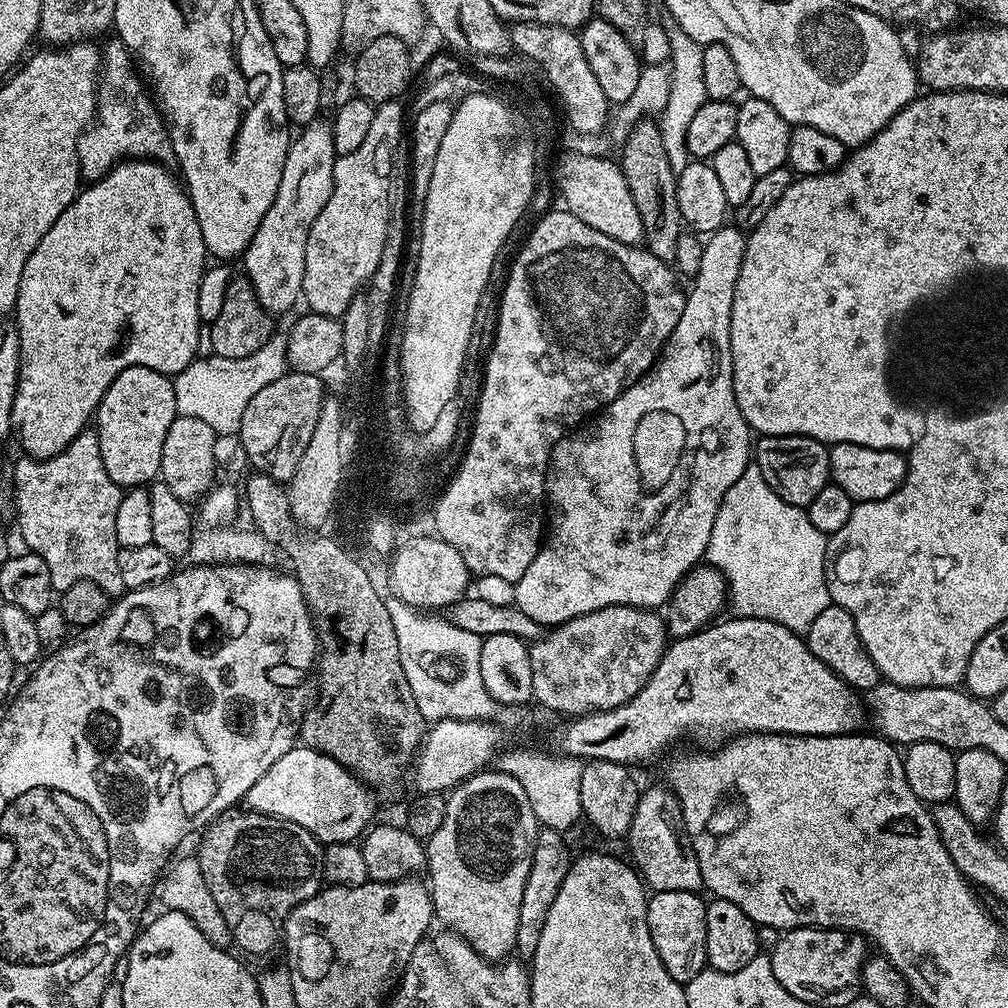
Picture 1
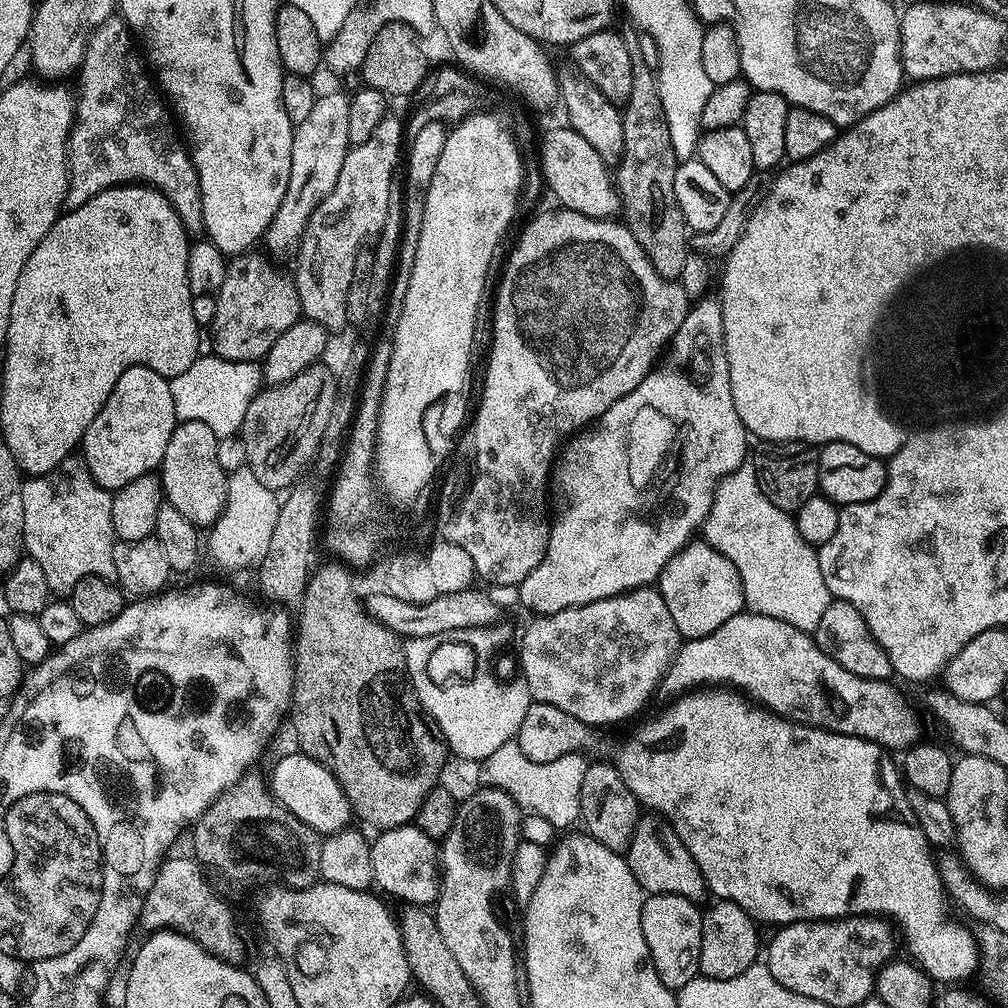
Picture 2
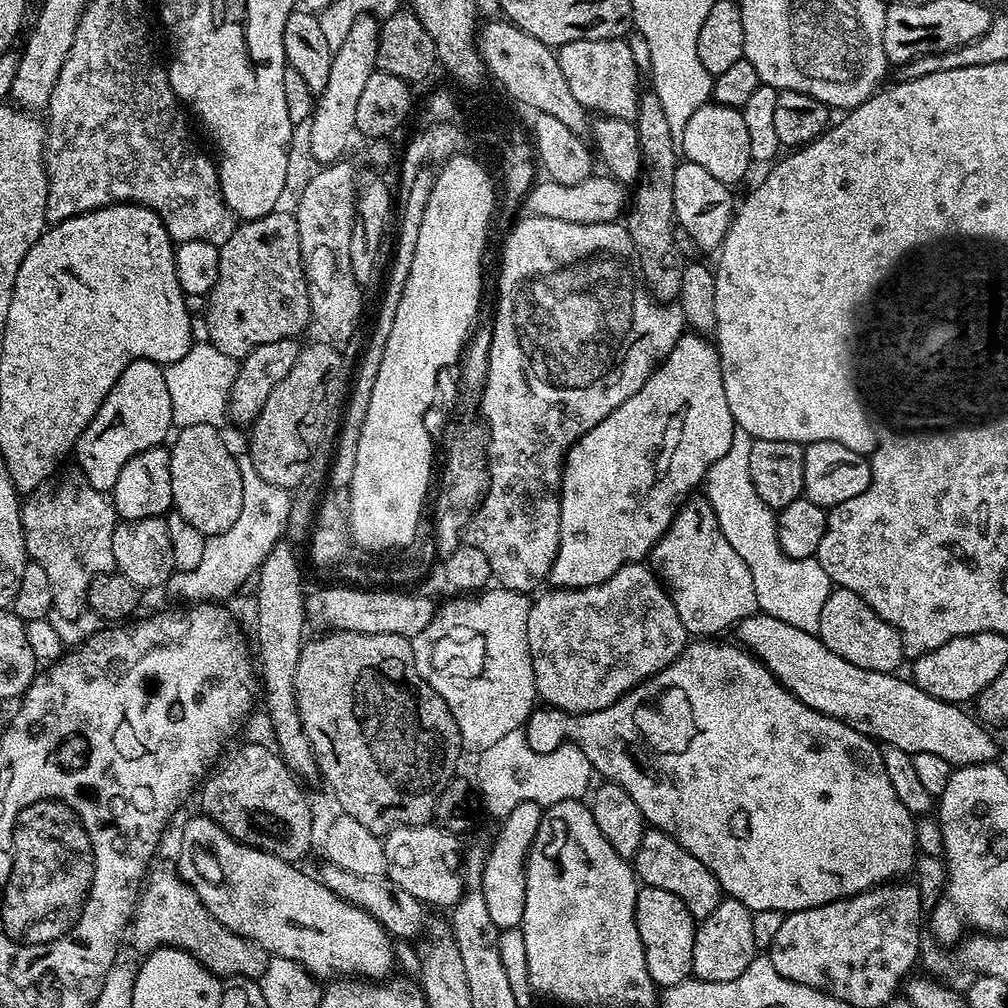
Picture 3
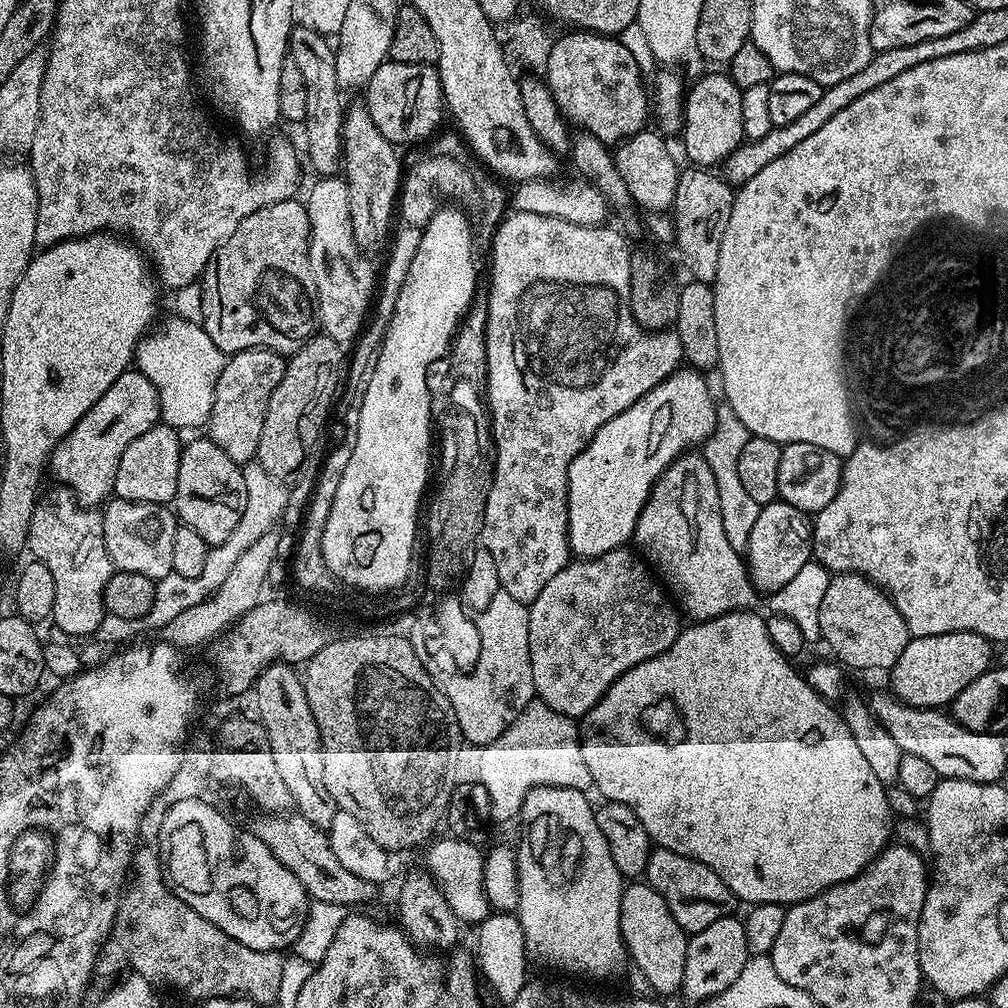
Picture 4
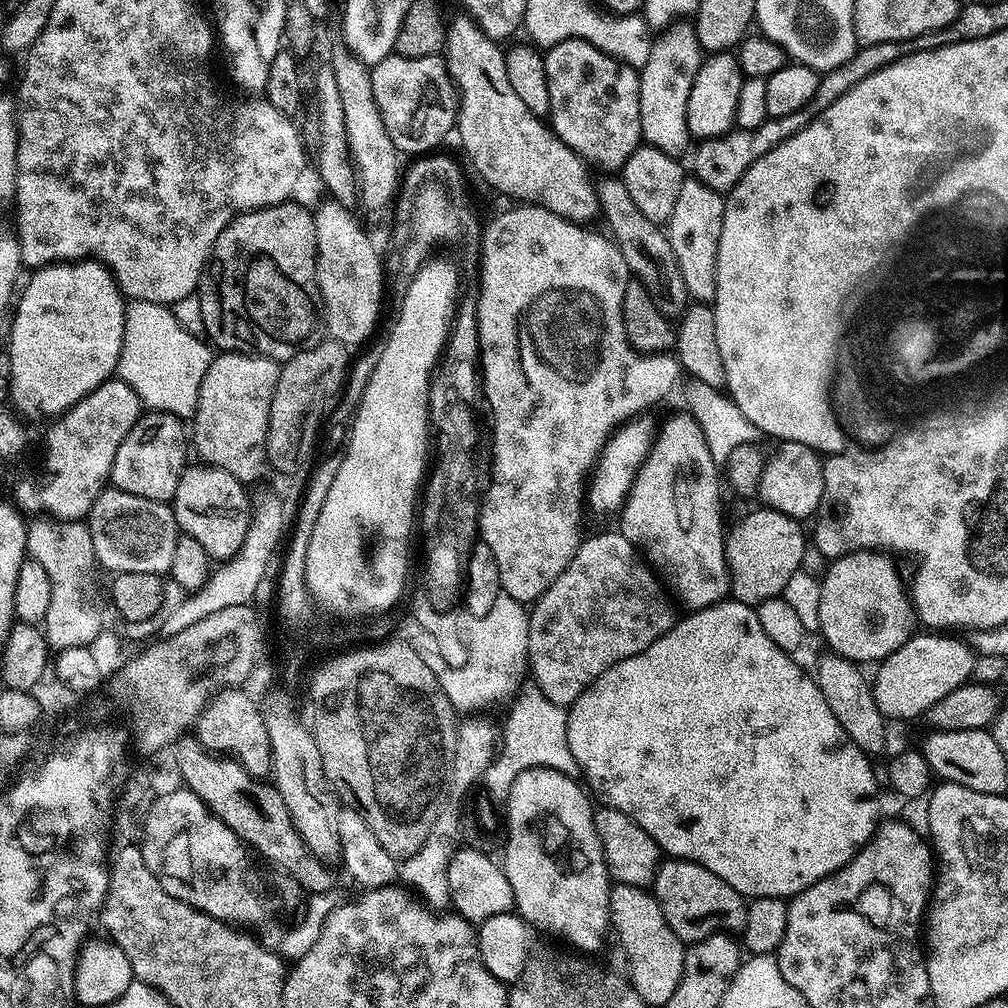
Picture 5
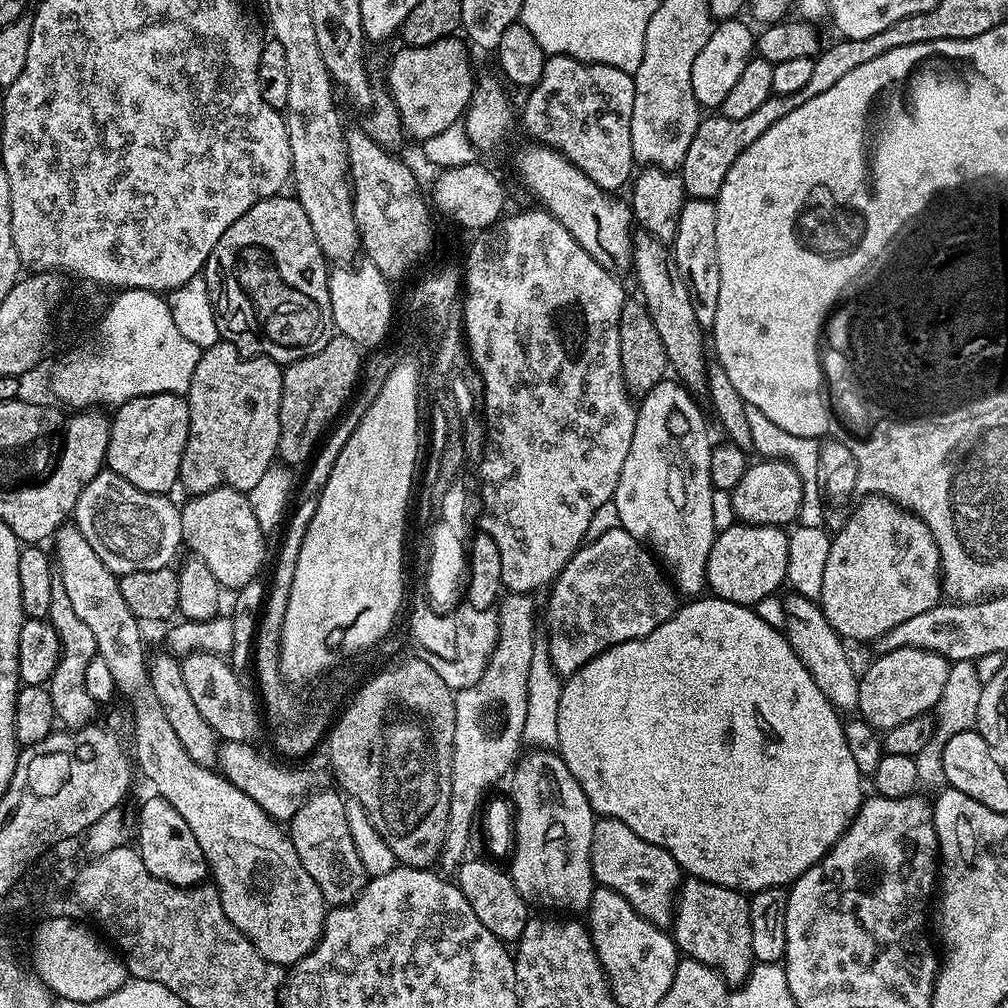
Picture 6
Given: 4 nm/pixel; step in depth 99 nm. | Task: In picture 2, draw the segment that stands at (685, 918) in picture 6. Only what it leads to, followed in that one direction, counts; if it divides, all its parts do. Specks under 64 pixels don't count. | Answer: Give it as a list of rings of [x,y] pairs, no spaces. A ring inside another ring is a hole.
[[[641,815],[638,826],[634,830],[634,838],[628,847],[626,859],[634,878],[638,878],[640,887],[644,889],[645,893],[674,894],[697,902],[703,901],[703,896],[707,897],[709,895],[708,884],[704,881],[702,870],[698,870],[698,862],[694,862],[690,850],[686,850],[686,846],[682,846],[682,838],[678,838],[678,834],[674,834],[674,830],[663,816]]]

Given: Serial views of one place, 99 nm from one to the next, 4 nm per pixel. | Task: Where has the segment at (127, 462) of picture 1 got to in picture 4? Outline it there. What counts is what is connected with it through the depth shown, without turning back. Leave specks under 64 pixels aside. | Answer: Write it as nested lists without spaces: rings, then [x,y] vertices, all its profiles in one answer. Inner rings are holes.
[[[139,370],[123,372],[114,382],[114,386],[110,386],[110,390],[106,390],[106,394],[102,394],[102,398],[98,398],[98,402],[94,402],[94,406],[90,406],[90,410],[86,410],[80,421],[58,442],[50,457],[50,472],[60,479],[57,481],[63,487],[74,493],[77,504],[103,505],[113,495],[112,487],[114,478],[118,474],[118,462],[126,446],[130,446],[134,438],[146,434],[146,430],[150,430],[155,424],[161,423],[161,420],[160,399],[150,378],[146,378]]]

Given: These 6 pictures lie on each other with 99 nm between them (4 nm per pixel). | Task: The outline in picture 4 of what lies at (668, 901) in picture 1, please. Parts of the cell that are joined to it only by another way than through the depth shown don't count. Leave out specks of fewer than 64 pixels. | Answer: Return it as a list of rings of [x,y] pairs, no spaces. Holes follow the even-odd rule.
[[[632,882],[625,887],[620,911],[620,933],[624,935],[624,947],[628,950],[631,963],[636,963],[637,970],[654,991],[681,991],[689,933],[678,926],[674,914],[670,914],[670,906],[666,906],[666,898],[662,898],[658,890],[646,882]]]

